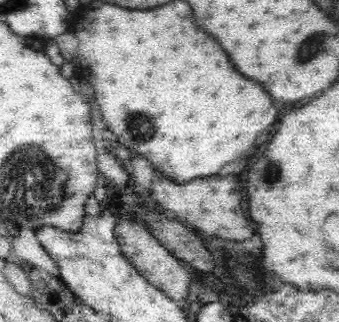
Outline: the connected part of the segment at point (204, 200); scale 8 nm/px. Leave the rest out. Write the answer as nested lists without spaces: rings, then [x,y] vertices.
[[[136,153],[129,158],[126,167],[130,173],[132,185],[147,188],[161,209],[177,216],[188,226],[228,241],[242,241],[253,234],[253,226],[247,222],[247,218],[243,216],[241,206],[239,206],[241,184],[239,184],[237,174],[211,176],[211,178],[205,177],[201,180],[193,180],[193,182],[176,184],[159,173],[147,161],[147,158]]]

